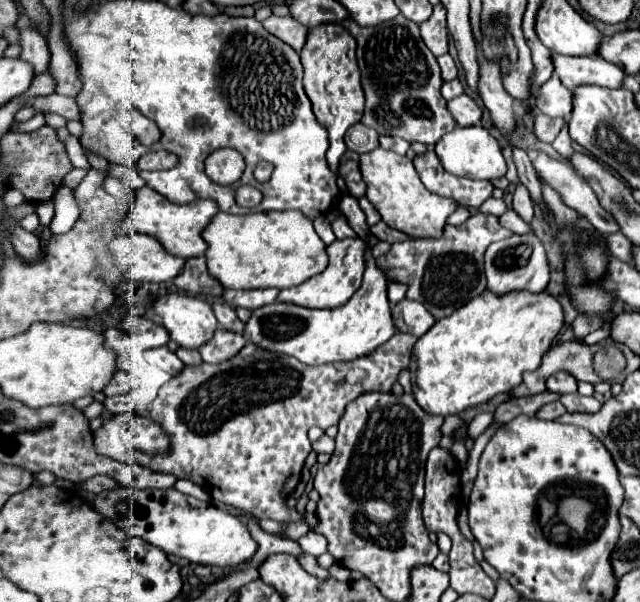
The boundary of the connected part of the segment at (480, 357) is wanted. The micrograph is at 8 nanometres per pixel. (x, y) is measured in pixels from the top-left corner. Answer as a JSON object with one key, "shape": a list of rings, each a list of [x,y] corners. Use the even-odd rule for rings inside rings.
{"shape":[[[491,290],[481,292],[451,316],[437,320],[433,328],[429,328],[429,332],[417,340],[413,348],[417,358],[417,404],[429,414],[453,416],[519,386],[525,372],[533,372],[541,366],[541,358],[551,348],[555,336],[563,328],[563,322],[563,308],[547,290],[537,294],[529,290],[513,290],[507,294],[495,294]]]}

